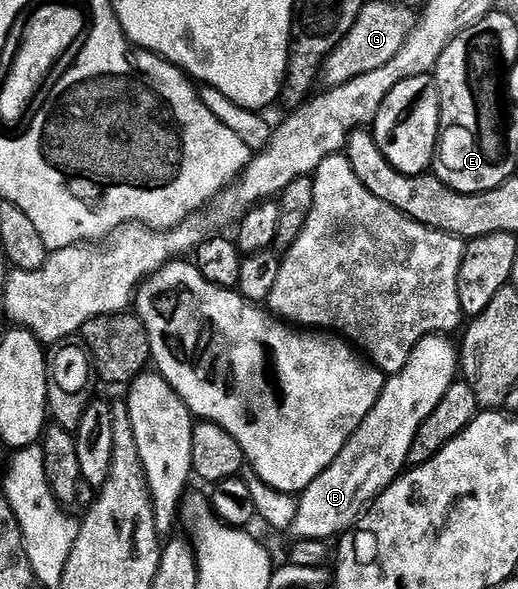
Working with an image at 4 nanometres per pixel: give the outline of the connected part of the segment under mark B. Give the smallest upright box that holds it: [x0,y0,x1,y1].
[292,335,460,541]

